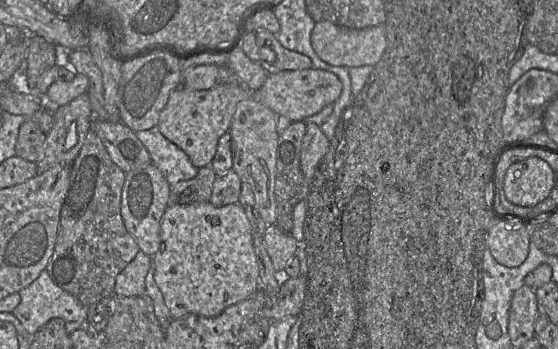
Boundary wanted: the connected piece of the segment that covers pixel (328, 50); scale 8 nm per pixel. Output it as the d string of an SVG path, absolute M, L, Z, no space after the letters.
M316 21L311 34L311 44L316 54L326 63L337 67L375 65L386 50L386 29L383 25L363 29L341 27L330 21Z

